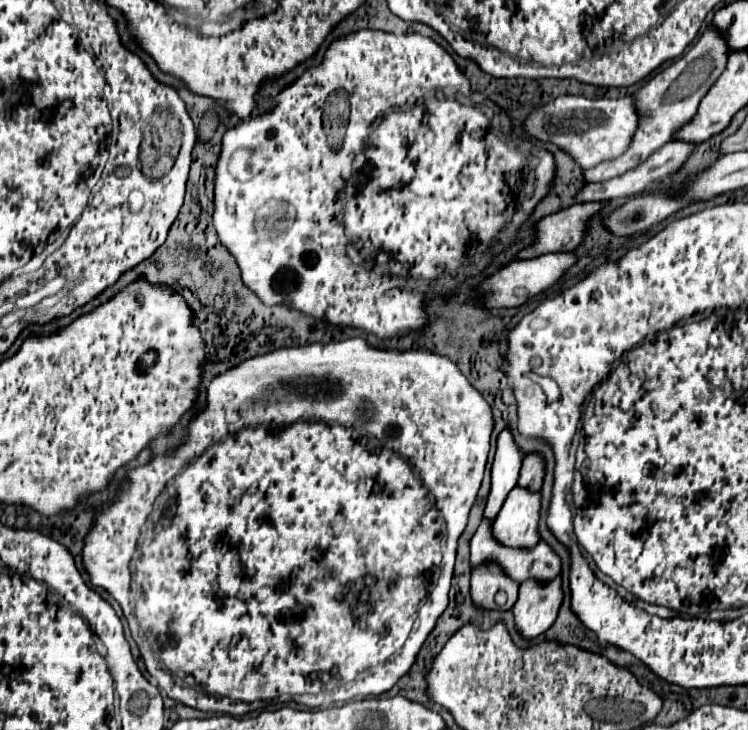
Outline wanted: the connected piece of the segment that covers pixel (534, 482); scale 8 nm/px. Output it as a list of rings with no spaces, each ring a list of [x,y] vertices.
[[[528,453],[522,463],[518,485],[538,491],[544,481],[544,467],[546,467],[546,461],[544,461],[542,453]]]

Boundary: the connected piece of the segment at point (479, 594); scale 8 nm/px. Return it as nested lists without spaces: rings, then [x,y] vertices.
[[[494,563],[476,565],[472,569],[472,599],[476,605],[484,609],[496,609],[494,595],[504,589],[508,593],[508,601],[504,609],[510,609],[518,597],[518,581],[510,581],[502,569],[496,569]]]

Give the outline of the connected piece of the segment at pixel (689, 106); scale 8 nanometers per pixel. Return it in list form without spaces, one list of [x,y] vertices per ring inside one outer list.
[[[714,25],[706,27],[702,37],[690,47],[690,51],[686,55],[682,55],[670,67],[666,67],[664,71],[654,75],[642,89],[638,89],[634,93],[638,97],[638,107],[642,113],[642,121],[640,121],[642,125],[638,127],[630,149],[614,161],[602,163],[594,169],[586,169],[584,171],[586,181],[608,181],[608,179],[620,177],[622,173],[638,167],[642,161],[646,161],[646,157],[650,157],[650,153],[654,153],[662,145],[674,141],[674,135],[678,133],[678,129],[682,129],[682,125],[686,125],[686,121],[694,119],[694,113],[698,111],[698,101],[710,91],[714,81],[718,81],[718,77],[726,69],[726,61],[728,61],[728,55],[732,51],[728,47],[724,33],[720,29],[716,31],[712,27]]]

